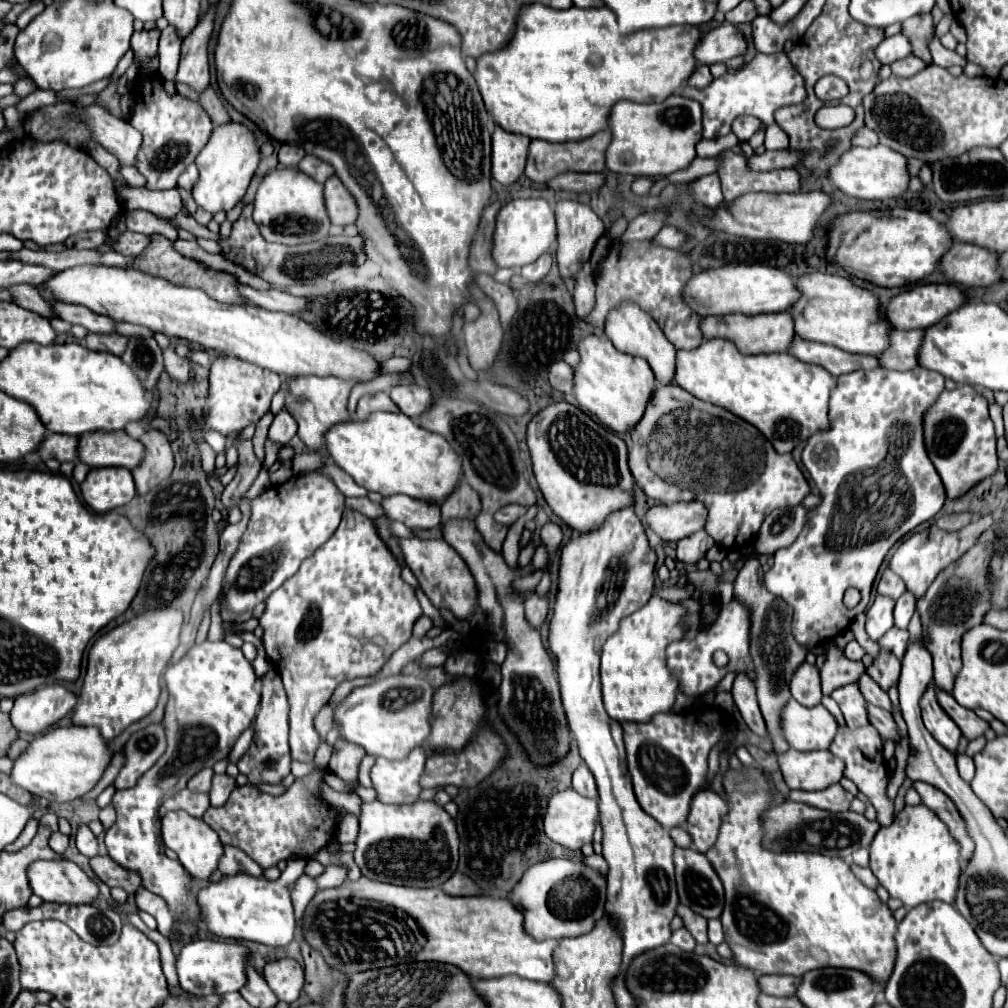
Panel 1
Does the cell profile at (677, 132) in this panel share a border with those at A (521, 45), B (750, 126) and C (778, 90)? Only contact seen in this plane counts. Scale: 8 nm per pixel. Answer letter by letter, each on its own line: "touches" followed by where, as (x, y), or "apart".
A: touches (635, 102)
B: apart
C: touches (700, 107)

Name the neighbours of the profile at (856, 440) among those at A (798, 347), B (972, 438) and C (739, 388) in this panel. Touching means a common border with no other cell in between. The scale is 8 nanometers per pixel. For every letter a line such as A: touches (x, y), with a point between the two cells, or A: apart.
A: touches (858, 370)
B: touches (925, 447)
C: touches (827, 414)

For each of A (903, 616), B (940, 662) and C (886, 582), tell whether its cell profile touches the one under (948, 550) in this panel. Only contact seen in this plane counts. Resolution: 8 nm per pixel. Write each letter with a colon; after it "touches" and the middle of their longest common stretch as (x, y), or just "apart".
A: touches (911, 593)
B: touches (947, 567)
C: touches (899, 576)

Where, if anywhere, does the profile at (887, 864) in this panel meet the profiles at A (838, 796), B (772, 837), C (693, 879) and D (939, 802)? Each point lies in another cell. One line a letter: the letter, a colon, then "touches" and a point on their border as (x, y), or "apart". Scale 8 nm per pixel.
A: apart
B: touches (873, 837)
C: apart
D: touches (947, 828)

